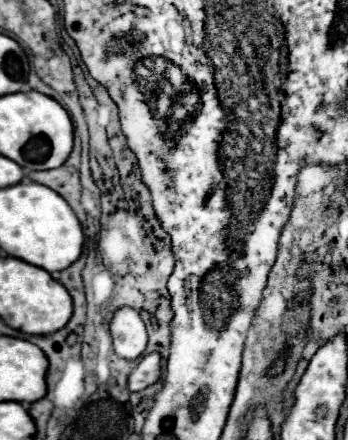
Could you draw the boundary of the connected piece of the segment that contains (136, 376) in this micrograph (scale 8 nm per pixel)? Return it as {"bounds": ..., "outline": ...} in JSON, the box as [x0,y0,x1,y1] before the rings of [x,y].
{"bounds":[128,353,160,391],"outline":[[[150,353],[146,355],[138,367],[130,373],[130,379],[128,379],[128,389],[130,391],[142,391],[146,389],[148,385],[156,383],[160,379],[160,353]]]}

